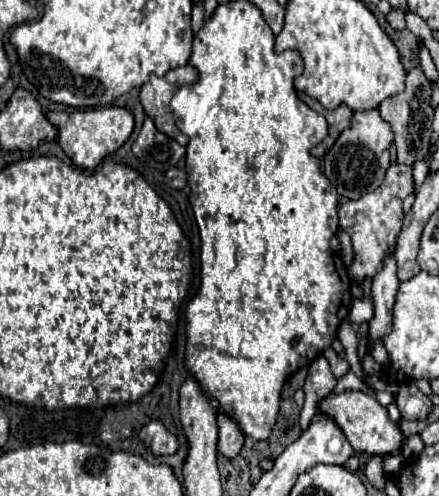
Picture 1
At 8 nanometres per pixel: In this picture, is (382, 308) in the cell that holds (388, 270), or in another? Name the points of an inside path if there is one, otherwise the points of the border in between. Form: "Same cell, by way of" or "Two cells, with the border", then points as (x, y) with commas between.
Same cell, by way of (378, 289)

